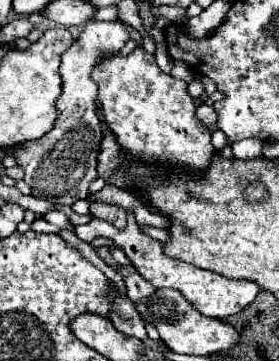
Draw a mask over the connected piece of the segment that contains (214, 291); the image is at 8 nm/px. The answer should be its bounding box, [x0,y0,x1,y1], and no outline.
[75,211,261,319]

